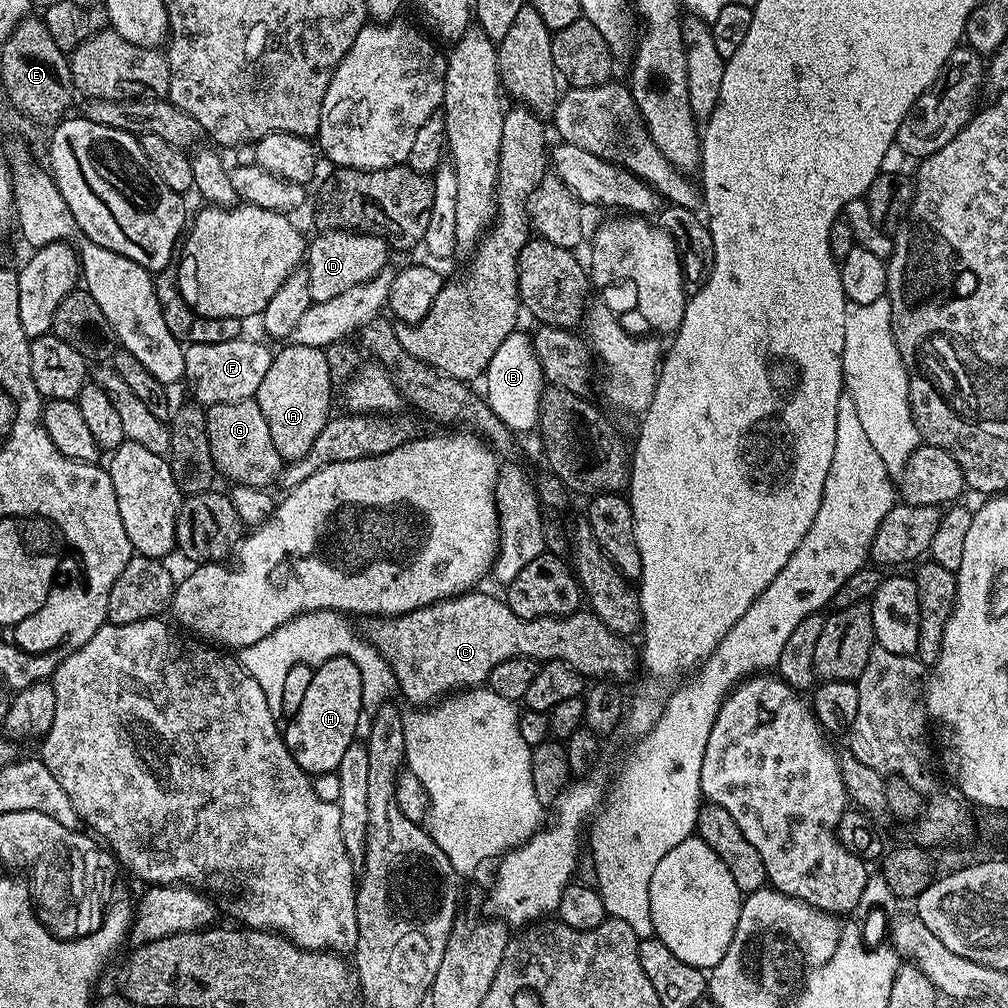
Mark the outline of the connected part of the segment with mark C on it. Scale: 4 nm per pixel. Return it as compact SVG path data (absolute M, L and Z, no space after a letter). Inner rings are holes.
M461 594L430 604L427 608L416 608L401 615L399 619L377 619L380 621L372 628L371 643L375 644L381 656L388 661L395 683L404 691L404 696L410 703L428 706L453 690L483 685L494 666L513 658L531 658L536 662L563 662L585 677L596 676L592 678L620 678L616 676L622 675L624 668L632 664L631 650L616 637L617 633L613 629L606 627L591 611L576 610L559 618L524 620L514 614L503 599L472 595L476 594Z

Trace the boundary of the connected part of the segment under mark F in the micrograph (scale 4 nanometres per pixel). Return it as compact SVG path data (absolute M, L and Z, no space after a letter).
M241 338L230 342L187 345L184 348L184 380L192 391L191 399L201 406L253 399L258 386L262 386L262 378L266 378L266 370L270 370L274 355L273 349L264 344Z

